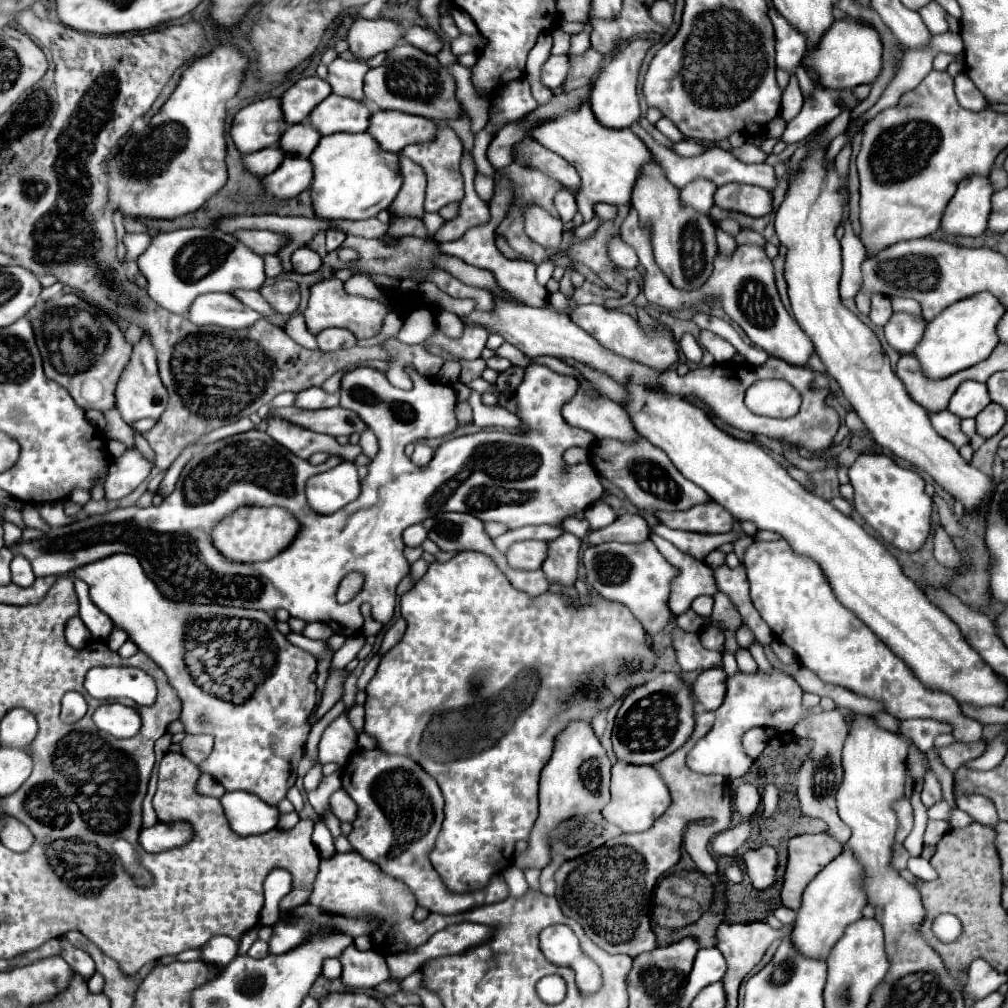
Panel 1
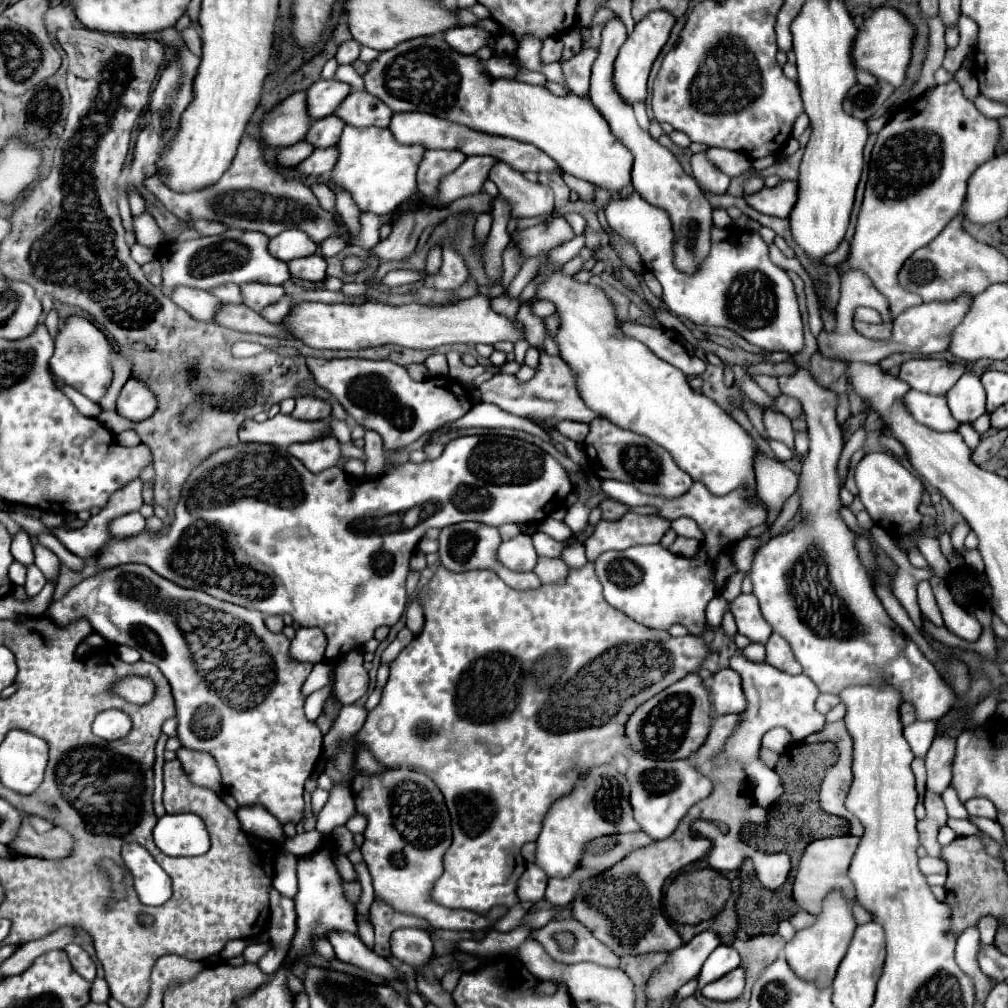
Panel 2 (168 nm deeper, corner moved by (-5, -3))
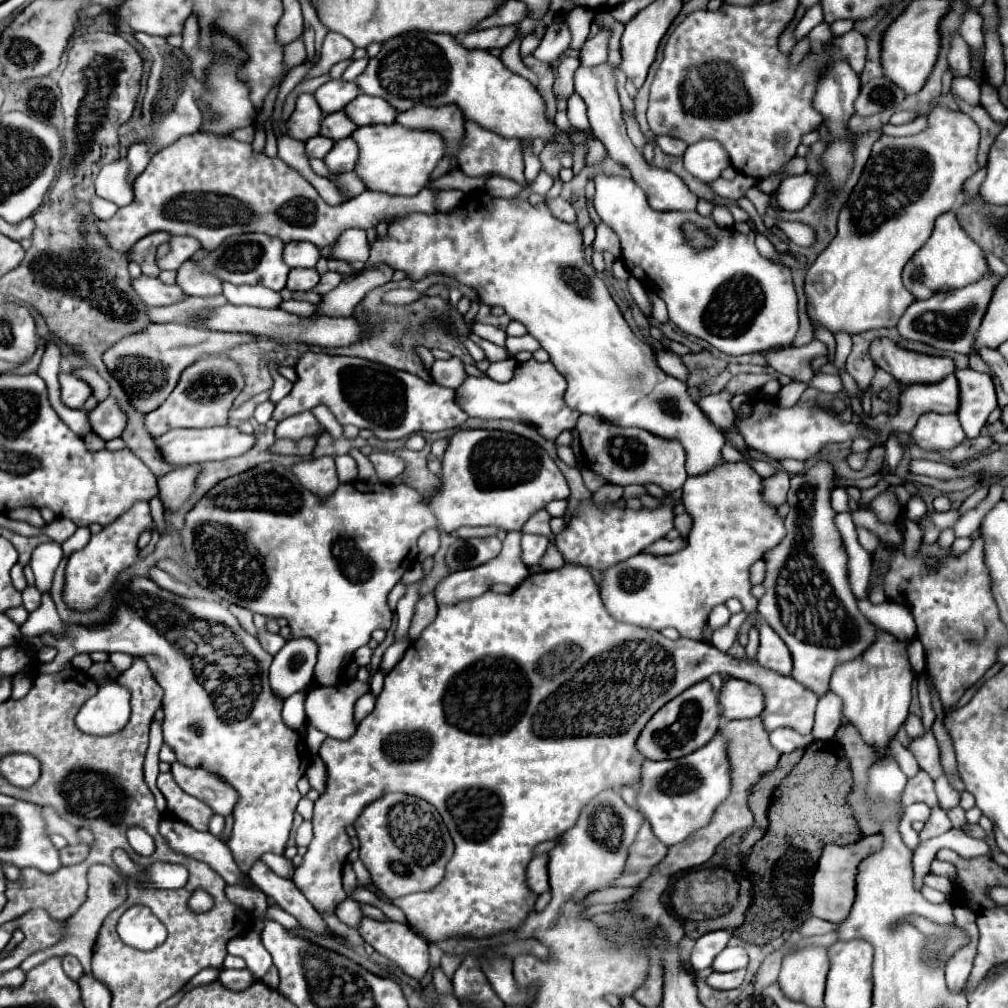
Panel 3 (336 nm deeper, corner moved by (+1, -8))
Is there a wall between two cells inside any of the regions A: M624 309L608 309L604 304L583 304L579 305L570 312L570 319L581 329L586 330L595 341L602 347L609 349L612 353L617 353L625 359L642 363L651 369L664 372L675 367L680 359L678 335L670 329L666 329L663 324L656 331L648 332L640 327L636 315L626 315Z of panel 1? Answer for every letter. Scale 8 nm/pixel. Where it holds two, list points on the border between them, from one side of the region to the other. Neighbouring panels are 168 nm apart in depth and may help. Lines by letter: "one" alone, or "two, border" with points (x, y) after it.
A: one

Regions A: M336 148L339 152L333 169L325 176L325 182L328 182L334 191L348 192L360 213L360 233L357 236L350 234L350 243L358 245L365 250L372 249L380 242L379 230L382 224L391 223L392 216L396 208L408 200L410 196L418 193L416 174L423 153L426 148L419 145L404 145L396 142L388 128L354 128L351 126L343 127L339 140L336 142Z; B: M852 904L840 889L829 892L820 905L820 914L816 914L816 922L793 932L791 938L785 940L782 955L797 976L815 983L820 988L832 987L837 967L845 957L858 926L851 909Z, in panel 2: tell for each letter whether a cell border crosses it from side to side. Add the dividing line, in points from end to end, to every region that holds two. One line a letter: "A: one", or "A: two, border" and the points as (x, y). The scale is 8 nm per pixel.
A: two, border (361, 213), (367, 211), (377, 215), (392, 214)
B: one

